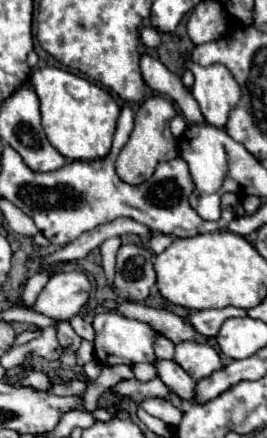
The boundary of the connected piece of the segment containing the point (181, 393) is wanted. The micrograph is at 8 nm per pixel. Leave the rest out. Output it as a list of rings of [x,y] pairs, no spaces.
[[[157,360],[155,362],[159,370],[159,378],[163,378],[163,384],[173,390],[181,400],[193,400],[195,398],[195,388],[197,382],[177,364],[177,362],[167,362],[167,360]]]

